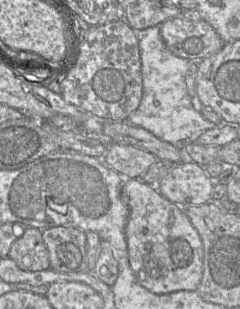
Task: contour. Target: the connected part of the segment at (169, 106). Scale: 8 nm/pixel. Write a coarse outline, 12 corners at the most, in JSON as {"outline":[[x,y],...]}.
{"outline":[[160,25],[136,32],[143,91],[127,121],[178,146],[217,125],[193,107]]}

